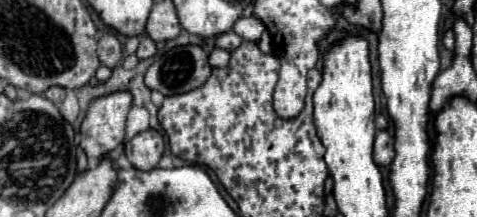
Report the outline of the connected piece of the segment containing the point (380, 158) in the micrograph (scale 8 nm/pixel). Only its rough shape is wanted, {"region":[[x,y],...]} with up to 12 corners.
{"region":[[387,131],[375,137],[373,159],[391,165],[395,157],[393,139]]}

